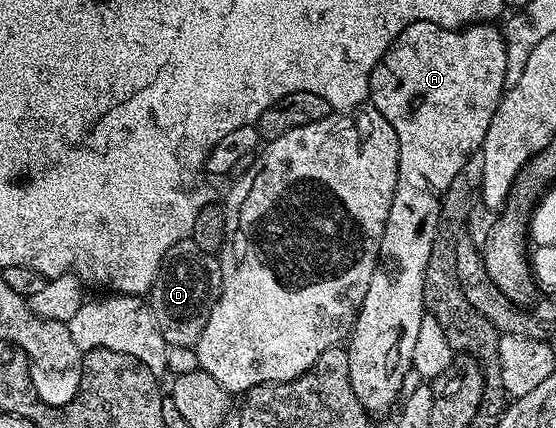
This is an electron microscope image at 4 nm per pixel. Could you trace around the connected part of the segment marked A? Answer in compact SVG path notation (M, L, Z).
M420 21L411 23L411 27L404 29L399 36L393 40L391 48L381 57L380 63L371 71L369 80L369 101L372 108L378 109L395 127L395 135L399 139L399 175L397 176L397 186L395 195L391 199L391 211L387 215L387 227L383 231L381 240L381 255L377 258L377 266L371 275L371 283L367 291L367 299L363 299L360 311L357 312L357 321L353 324L353 332L347 338L347 352L349 354L349 370L351 371L351 387L363 403L366 411L385 408L395 397L399 395L404 385L404 376L412 370L413 352L415 351L415 339L419 339L419 323L427 316L425 307L425 272L427 271L427 259L431 259L431 243L435 243L435 231L439 223L439 211L441 210L441 200L451 187L451 179L463 171L466 161L480 150L483 139L487 135L487 127L491 127L491 119L501 102L501 95L505 92L504 72L507 68L507 51L502 37L502 30L493 23L474 23L466 25L460 29L441 29L435 23Z

